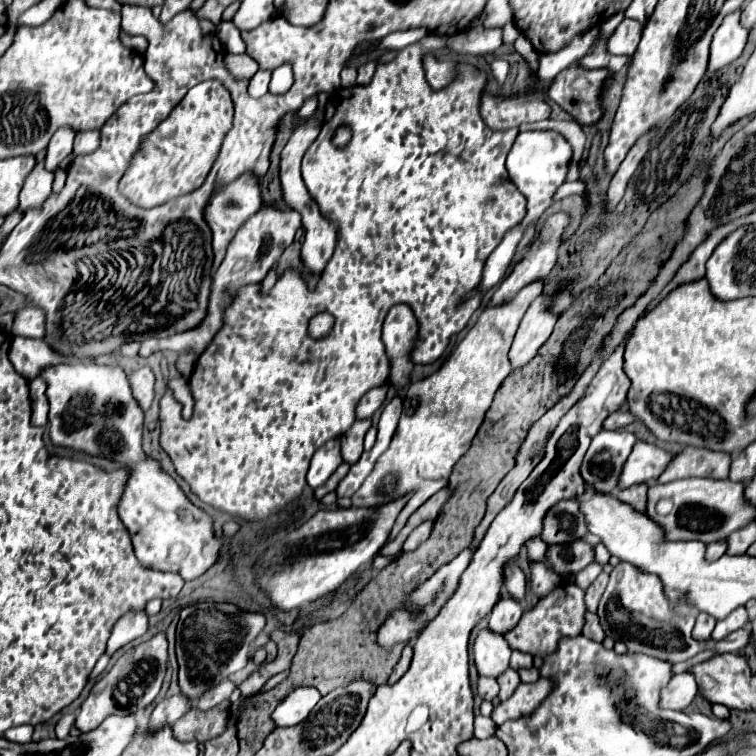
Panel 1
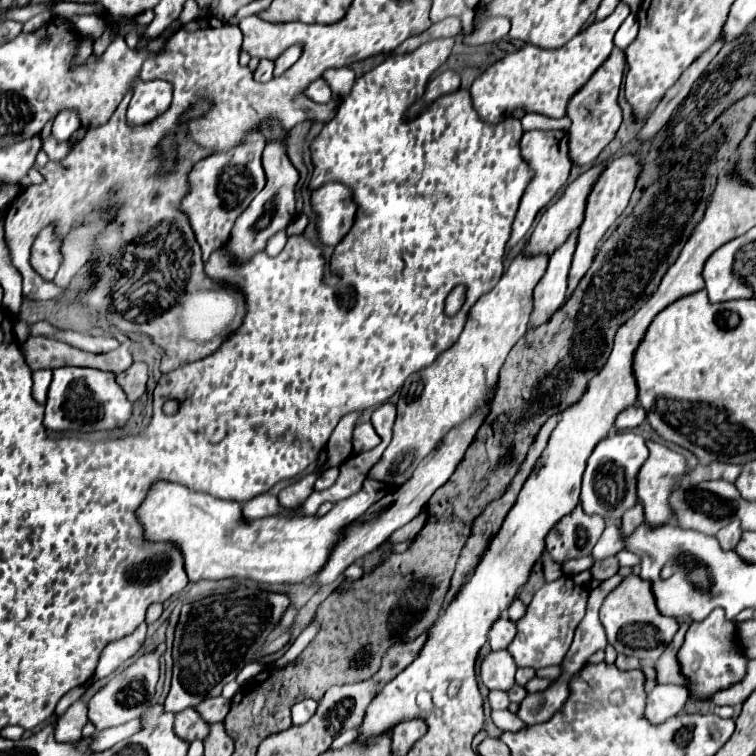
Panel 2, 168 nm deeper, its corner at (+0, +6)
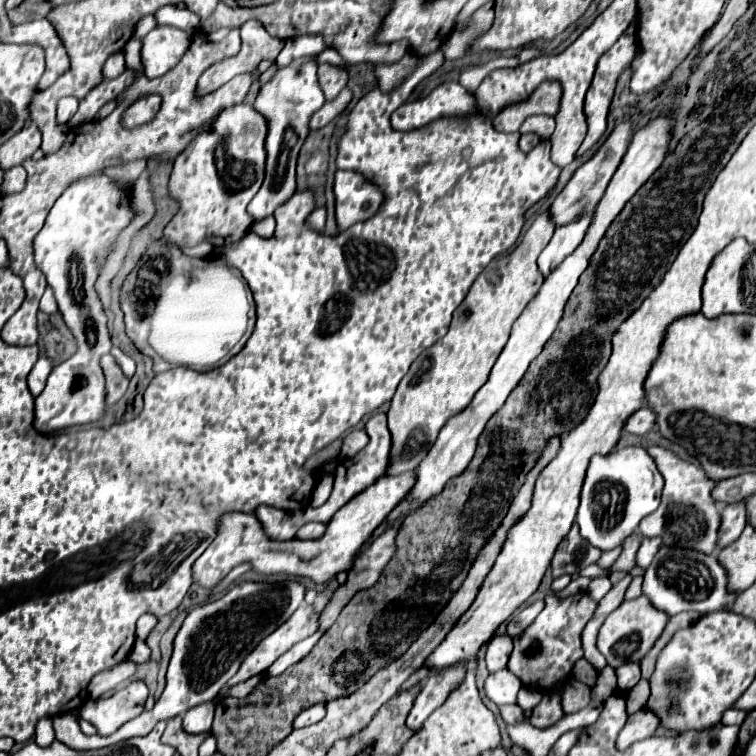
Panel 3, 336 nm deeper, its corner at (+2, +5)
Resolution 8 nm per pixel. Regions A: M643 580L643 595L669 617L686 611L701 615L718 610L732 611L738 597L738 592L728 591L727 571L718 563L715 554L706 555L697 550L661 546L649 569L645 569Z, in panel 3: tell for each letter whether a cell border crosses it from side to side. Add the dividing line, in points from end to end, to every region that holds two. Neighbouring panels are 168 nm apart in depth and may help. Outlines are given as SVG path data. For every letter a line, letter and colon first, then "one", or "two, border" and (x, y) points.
A: one

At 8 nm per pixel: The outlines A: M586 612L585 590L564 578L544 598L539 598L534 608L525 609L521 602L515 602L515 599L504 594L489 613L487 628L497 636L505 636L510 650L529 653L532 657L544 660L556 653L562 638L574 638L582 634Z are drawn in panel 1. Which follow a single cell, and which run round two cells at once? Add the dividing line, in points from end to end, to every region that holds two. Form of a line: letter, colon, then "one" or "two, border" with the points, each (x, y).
A: two, border (526, 609), (513, 629), (504, 635)

